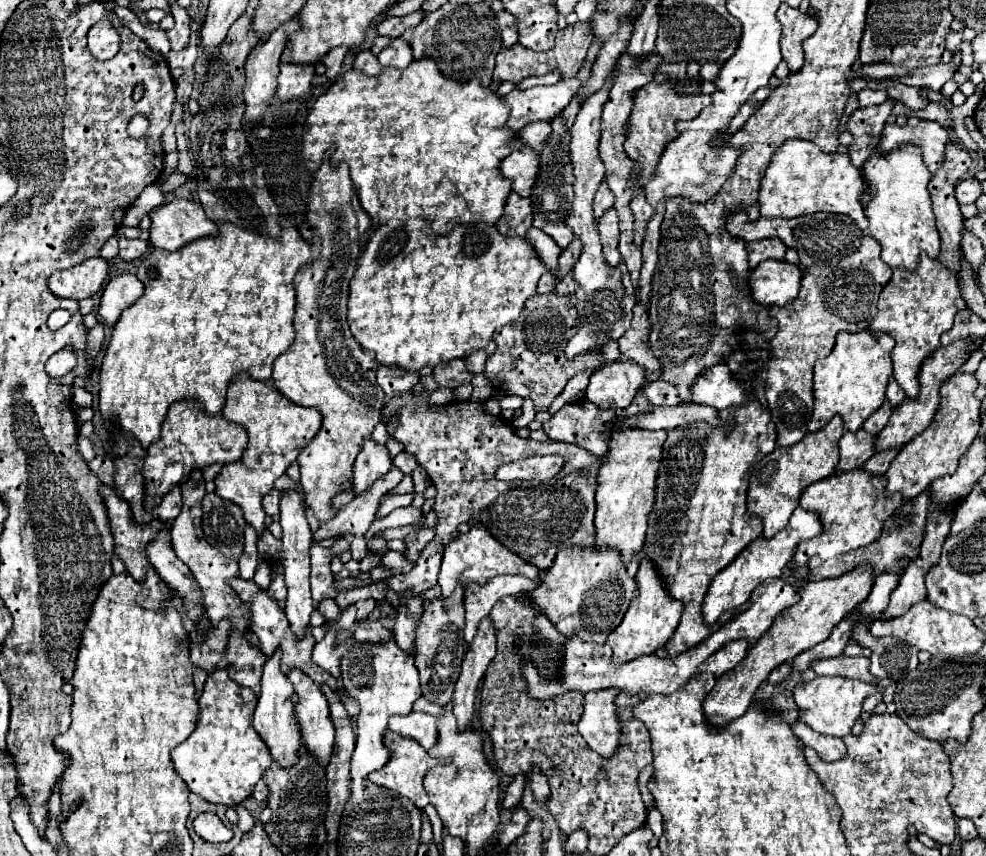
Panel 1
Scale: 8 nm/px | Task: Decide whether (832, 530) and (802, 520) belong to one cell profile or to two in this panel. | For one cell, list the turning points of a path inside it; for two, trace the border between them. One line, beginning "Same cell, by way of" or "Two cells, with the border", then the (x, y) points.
Two cells, with the border (792, 560), (797, 547), (804, 540), (814, 539), (823, 532), (823, 524), (820, 517), (816, 516), (814, 512), (799, 506)

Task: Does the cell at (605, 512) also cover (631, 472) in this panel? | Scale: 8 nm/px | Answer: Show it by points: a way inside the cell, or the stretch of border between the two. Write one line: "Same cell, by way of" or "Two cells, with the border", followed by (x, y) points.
Same cell, by way of (605, 507), (617, 494)

